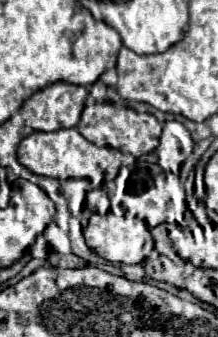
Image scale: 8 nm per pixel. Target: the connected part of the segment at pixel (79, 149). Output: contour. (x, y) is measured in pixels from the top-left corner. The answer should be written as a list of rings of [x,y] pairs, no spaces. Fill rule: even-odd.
[[[62,128],[56,132],[32,132],[18,146],[18,162],[26,166],[30,172],[58,180],[86,178],[94,186],[102,186],[104,182],[114,180],[122,164],[122,158],[122,152],[114,148],[100,148],[88,142],[76,128]]]

